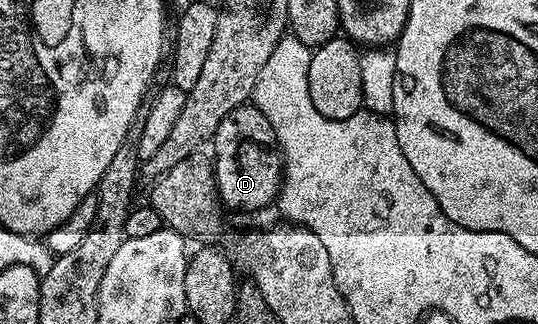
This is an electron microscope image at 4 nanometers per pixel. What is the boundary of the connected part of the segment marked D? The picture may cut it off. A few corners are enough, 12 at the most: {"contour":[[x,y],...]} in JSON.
{"contour":[[232,109],[212,140],[218,198],[275,202],[282,153],[268,117]]}

